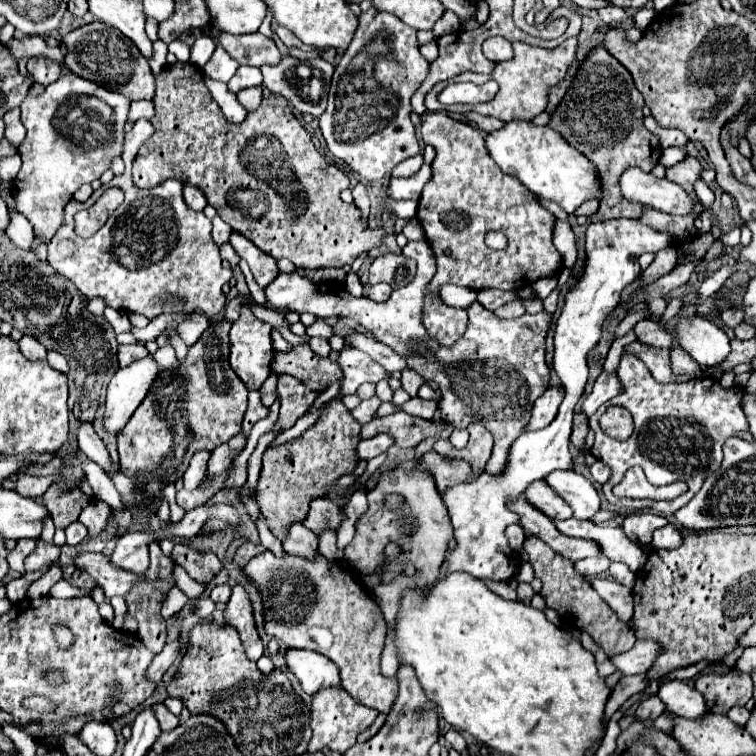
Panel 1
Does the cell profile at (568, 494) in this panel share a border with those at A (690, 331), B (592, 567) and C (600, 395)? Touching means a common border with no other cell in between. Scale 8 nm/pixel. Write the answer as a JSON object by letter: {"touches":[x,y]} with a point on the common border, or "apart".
{"A":"apart","B":"apart","C":"apart"}

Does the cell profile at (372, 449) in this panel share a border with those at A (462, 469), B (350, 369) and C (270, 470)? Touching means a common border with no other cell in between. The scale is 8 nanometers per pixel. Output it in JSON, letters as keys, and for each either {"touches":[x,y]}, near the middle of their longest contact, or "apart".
{"A":"apart","B":"apart","C":{"touches":[356,450]}}

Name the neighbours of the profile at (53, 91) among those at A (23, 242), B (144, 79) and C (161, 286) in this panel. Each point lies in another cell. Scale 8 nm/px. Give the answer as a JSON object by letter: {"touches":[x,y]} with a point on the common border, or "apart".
{"A":{"touches":[31,226]},"B":{"touches":[97,84]},"C":{"touches":[62,222]}}

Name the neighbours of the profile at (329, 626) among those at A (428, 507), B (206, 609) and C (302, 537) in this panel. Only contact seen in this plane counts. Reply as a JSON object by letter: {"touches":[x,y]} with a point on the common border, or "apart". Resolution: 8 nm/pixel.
{"A":{"touches":[351,567]},"B":"apart","C":{"touches":[303,557]}}

